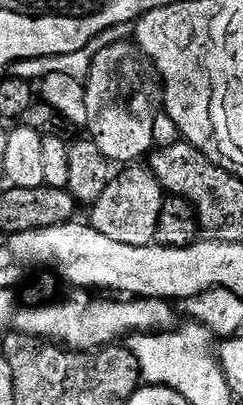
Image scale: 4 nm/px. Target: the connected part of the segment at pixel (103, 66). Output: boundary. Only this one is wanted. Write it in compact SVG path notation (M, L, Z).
M133 40L117 41L111 45L103 45L97 50L99 53L90 61L90 70L84 76L86 87L86 98L88 99L88 123L85 128L88 130L89 140L100 147L107 159L112 163L138 163L155 148L152 139L152 123L156 106L154 100L160 97L160 78L154 71L153 65L146 58L146 54L138 48Z

